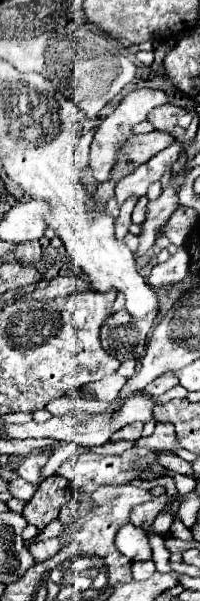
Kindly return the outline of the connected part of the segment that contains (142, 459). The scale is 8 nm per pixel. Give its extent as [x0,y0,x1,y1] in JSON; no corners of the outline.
[55,446,169,494]

